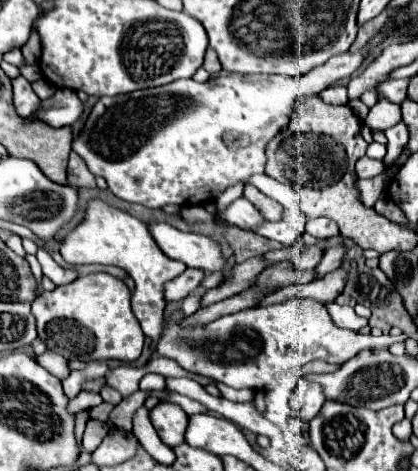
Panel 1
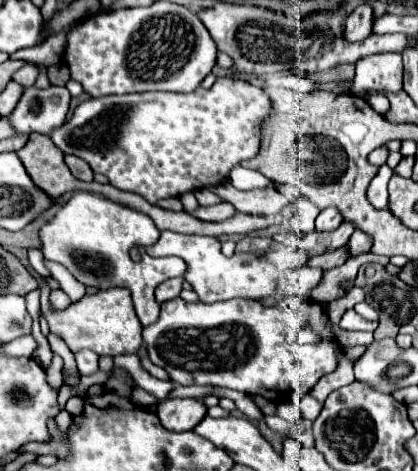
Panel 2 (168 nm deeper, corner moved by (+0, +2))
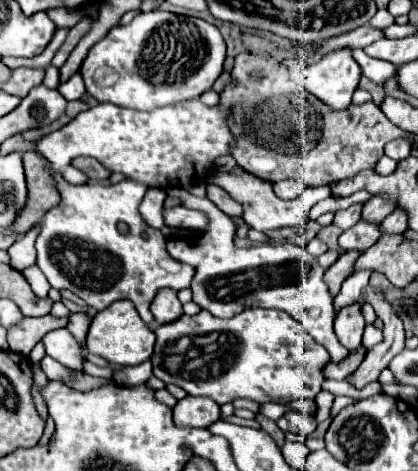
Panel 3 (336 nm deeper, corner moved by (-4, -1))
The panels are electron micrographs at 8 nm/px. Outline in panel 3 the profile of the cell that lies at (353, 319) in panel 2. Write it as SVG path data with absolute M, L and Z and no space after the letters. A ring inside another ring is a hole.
M365 326L365 334L363 334L363 346L373 348L375 344L383 342L383 332L375 326Z

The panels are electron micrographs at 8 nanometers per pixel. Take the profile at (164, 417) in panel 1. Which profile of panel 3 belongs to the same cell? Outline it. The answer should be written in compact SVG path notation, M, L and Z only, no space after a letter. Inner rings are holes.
M185 396L173 408L173 420L179 426L209 428L213 422L221 420L221 410L217 402L211 402L211 398Z

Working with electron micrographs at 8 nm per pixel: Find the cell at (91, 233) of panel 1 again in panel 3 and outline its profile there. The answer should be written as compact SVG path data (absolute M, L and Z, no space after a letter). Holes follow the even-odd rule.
M51 168L51 176L55 186L59 188L57 192L61 194L61 202L57 206L53 206L41 222L41 232L37 236L35 248L37 248L37 266L41 268L41 272L45 274L45 278L49 280L51 288L55 290L71 290L75 296L79 296L81 300L85 300L91 308L95 308L97 312L105 310L109 304L113 304L115 300L131 300L139 312L139 316L143 318L143 322L147 322L149 326L153 326L153 318L149 312L149 306L155 298L155 294L161 288L171 288L175 292L189 288L195 270L191 270L191 266L181 264L173 259L167 250L165 250L165 238L159 230L149 228L141 216L139 216L139 202L143 200L147 188L135 180L123 180L119 184L69 184L61 172ZM125 222L129 226L127 234L121 234L117 230L117 224Z

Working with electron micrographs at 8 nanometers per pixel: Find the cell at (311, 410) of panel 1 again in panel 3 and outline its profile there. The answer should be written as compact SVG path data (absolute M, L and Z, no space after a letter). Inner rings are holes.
M217 210L217 220L209 222L209 228L201 236L167 240L167 252L189 266L195 268L195 278L191 284L193 302L217 318L233 318L245 308L275 308L293 316L309 336L327 348L331 360L345 358L349 350L341 346L333 332L333 296L323 280L325 268L317 264L305 248L297 244L271 244L265 242L253 248L237 248L233 244L235 226L231 218Z

